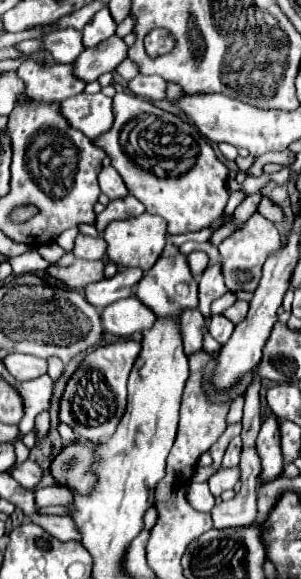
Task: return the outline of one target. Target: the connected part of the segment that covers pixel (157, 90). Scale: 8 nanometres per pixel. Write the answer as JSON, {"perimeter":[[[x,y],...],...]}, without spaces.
{"perimeter":[[[135,76],[131,82],[129,82],[129,90],[141,98],[147,98],[147,100],[163,100],[167,94],[167,82],[159,76]]]}

